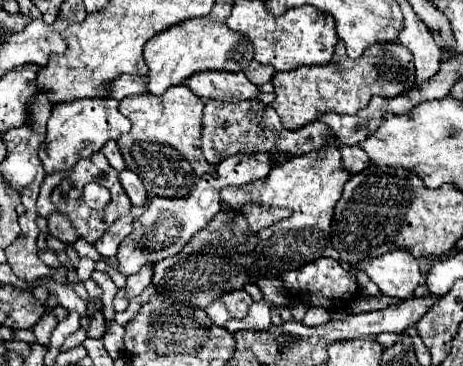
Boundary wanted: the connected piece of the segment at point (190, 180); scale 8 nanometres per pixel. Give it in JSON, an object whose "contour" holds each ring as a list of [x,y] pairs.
{"contour":[[[172,86],[162,96],[128,96],[120,100],[118,110],[132,122],[132,130],[118,138],[124,162],[142,182],[148,182],[148,190],[156,196],[184,198],[200,180],[200,172],[214,172],[200,150],[200,120],[204,102],[192,94],[188,86]]]}

